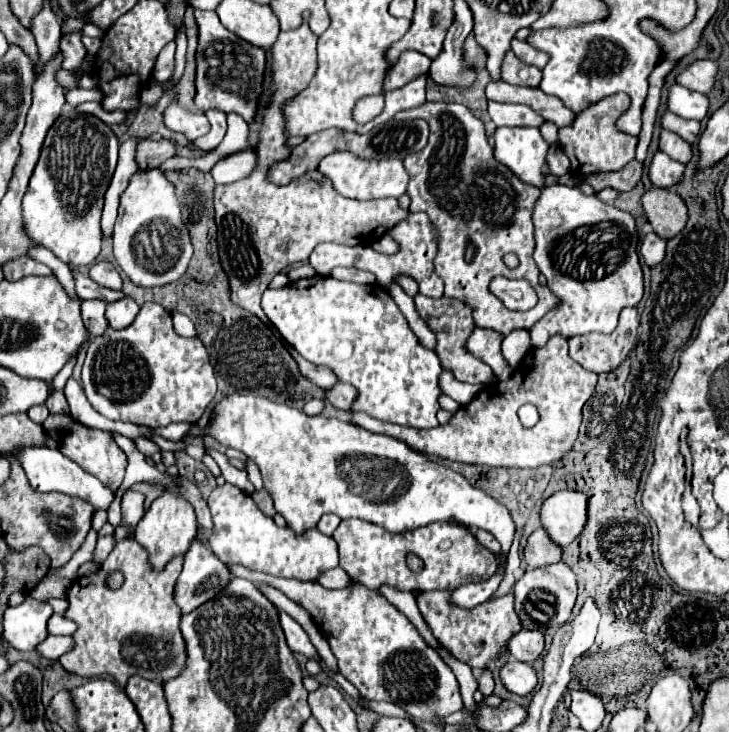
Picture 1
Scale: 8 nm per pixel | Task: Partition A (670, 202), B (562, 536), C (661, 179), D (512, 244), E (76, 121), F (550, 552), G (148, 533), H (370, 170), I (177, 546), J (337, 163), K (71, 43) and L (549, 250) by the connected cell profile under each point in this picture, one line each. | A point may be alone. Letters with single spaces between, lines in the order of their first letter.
A
B
C
D
E
F
G I
H J
K
L

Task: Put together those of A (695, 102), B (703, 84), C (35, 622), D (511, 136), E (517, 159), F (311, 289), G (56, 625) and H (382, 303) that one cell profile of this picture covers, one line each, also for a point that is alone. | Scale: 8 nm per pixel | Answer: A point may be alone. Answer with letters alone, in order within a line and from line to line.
A
B
C
D E
F H
G

